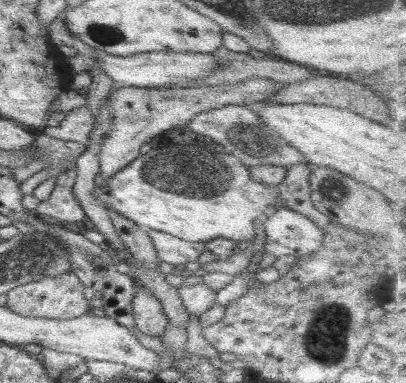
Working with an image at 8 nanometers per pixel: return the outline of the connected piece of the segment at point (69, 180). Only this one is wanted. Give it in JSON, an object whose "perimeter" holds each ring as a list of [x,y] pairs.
{"perimeter":[[[69,167],[61,172],[57,178],[57,186],[53,192],[53,200],[40,201],[36,212],[56,218],[59,222],[79,223],[86,218],[82,206],[74,195],[76,169]]]}

